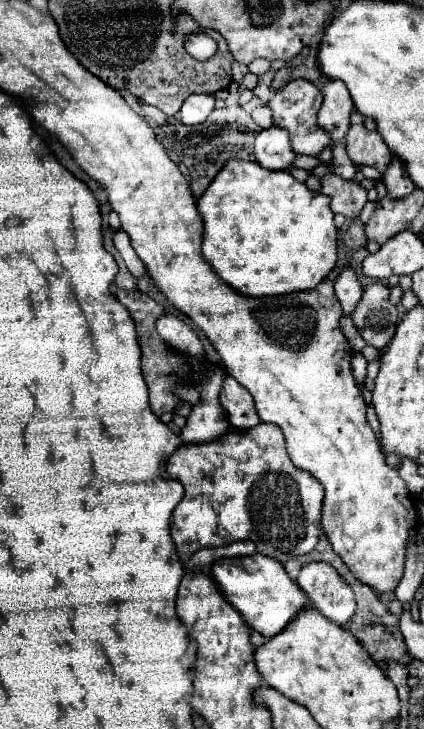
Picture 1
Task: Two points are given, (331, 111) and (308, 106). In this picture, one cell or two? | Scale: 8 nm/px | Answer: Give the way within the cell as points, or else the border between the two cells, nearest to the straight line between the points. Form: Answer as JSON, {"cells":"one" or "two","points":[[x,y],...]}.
{"cells":"two","points":[[322,90],[323,101],[321,109],[317,114],[317,122],[324,130],[324,133],[329,135],[332,145]]}

